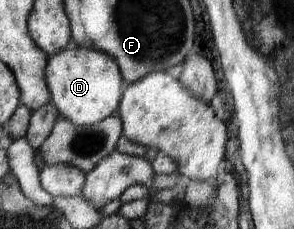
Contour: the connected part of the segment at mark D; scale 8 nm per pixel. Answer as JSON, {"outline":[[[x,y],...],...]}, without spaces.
{"outline":[[[77,46],[75,49],[65,48],[48,58],[45,81],[59,117],[75,125],[89,126],[117,113],[125,79],[112,57],[95,48]]]}

